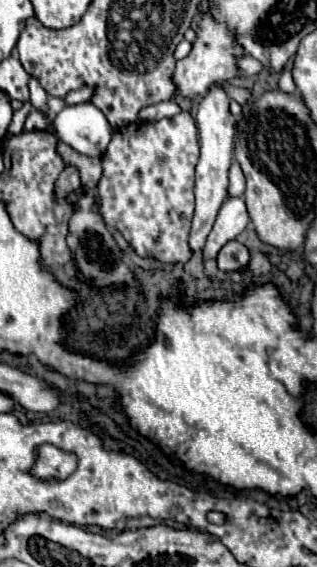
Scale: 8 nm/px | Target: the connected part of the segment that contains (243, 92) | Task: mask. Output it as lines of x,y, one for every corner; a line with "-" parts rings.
227,85
227,93
239,103
239,105
247,105
249,99
251,99
251,91
249,89
243,89
243,87
233,87
233,85

